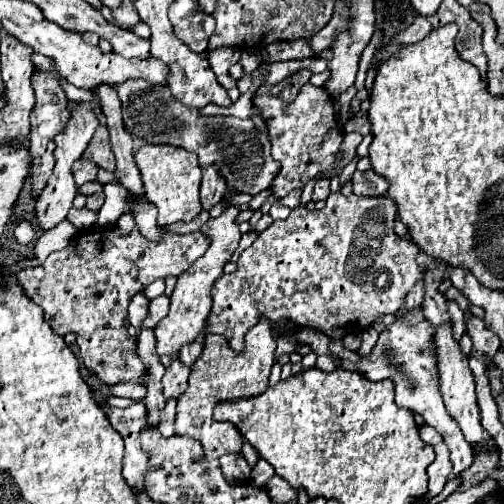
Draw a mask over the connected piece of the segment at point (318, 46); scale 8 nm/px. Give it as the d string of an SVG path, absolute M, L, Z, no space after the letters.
M321 29L315 37L311 37L311 49L313 49L313 57L319 57L321 51L331 49L329 47L329 29Z

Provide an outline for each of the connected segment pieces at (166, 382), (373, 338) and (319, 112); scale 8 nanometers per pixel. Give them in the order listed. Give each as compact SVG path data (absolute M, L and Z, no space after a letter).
M173 357L171 367L165 371L163 375L163 395L165 399L179 399L185 389L187 389L187 381L189 381L189 367L181 365L177 357Z
M370 327L370 329L365 330L362 334L361 346L357 351L359 355L368 355L375 346L378 340L378 336L378 332L373 327Z
M305 83L293 103L285 103L269 91L261 91L261 95L253 99L253 107L261 113L271 139L271 153L281 163L281 173L277 173L271 183L273 197L283 199L293 189L303 189L311 179L321 177L325 171L335 171L335 163L341 161L343 131L337 123L333 99L323 87Z

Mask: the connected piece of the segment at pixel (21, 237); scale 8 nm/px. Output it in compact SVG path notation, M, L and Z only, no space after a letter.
M21 221L21 223L17 225L17 229L15 229L15 239L17 239L19 243L23 243L23 245L31 243L31 241L35 239L35 229L33 229L33 225L27 223L27 221Z

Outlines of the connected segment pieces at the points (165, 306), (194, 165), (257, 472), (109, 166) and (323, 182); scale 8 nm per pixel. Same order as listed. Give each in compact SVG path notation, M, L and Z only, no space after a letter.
M161 295L161 297L153 299L153 301L149 303L149 315L147 315L147 319L143 321L143 327L145 327L145 329L153 329L153 327L167 315L167 311L169 311L169 297Z
M145 145L135 155L137 167L143 179L143 197L159 209L157 225L165 227L177 221L191 221L201 213L199 185L201 185L201 167L197 153L189 153L181 147L171 145Z
M259 456L259 459L255 467L251 471L251 481L253 486L259 488L275 475L273 467L265 461L262 457Z
M97 127L89 147L85 149L83 157L93 159L101 169L105 171L115 171L115 155L111 151L111 143L109 143L109 131L105 127Z
M319 179L317 183L315 183L315 189L313 189L313 203L317 203L317 201L323 201L323 199L327 199L329 197L329 179Z

